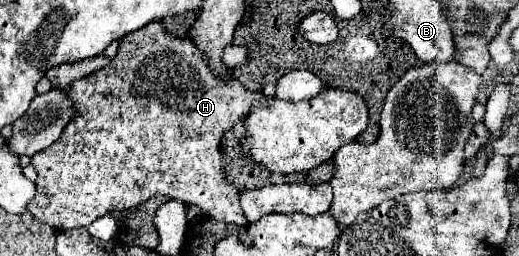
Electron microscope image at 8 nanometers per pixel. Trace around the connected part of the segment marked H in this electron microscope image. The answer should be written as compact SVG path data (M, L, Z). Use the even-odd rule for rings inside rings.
M149 22L149 26L121 38L117 56L109 66L91 78L73 82L67 96L73 102L75 116L57 142L31 158L37 170L37 194L27 210L37 220L57 230L71 230L89 226L107 212L127 210L155 194L163 194L199 206L209 218L237 226L249 224L241 210L237 190L225 180L219 146L225 130L235 126L239 118L245 118L261 98L249 98L249 90L241 82L221 84L193 42L173 38L161 22Z

